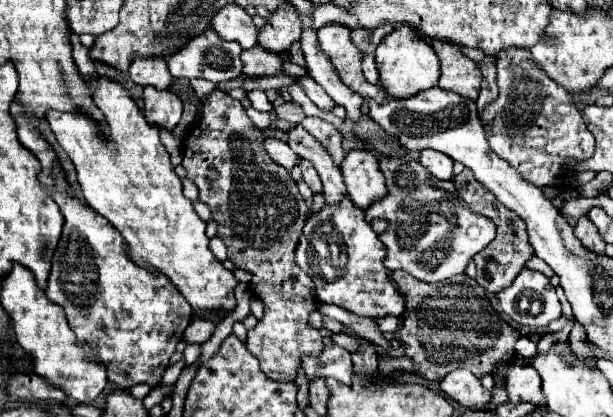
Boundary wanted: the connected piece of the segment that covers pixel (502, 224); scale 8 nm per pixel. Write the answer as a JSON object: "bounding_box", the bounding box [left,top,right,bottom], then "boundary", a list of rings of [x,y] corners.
{"bounding_box":[453,168,533,294],"boundary":[[[465,168],[453,180],[455,180],[457,192],[461,194],[461,198],[465,198],[465,202],[469,204],[469,208],[473,208],[473,212],[483,212],[497,226],[495,240],[491,240],[489,246],[483,248],[473,258],[475,264],[477,264],[477,276],[475,276],[475,280],[487,292],[497,294],[497,292],[509,288],[509,284],[515,280],[515,276],[523,270],[525,262],[533,256],[533,248],[529,248],[529,240],[525,236],[525,224],[521,224],[521,218],[517,218],[515,212],[509,212],[509,208],[505,208],[501,202],[497,202],[497,198],[491,192],[487,192],[487,188],[481,188],[481,184],[477,184],[477,180],[475,180],[473,172],[469,172],[469,168]]]}

